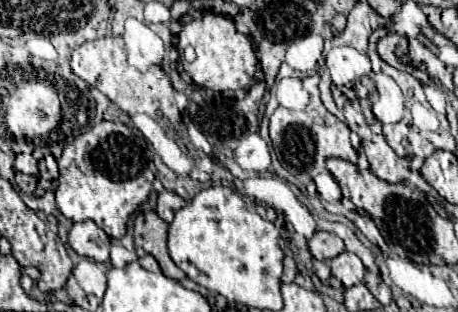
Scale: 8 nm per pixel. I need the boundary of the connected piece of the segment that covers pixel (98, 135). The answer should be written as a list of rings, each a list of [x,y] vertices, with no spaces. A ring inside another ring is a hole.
[[[101,121],[91,131],[79,135],[59,159],[57,207],[69,221],[95,221],[109,237],[125,235],[131,213],[153,189],[153,151],[145,137],[135,135],[123,123]]]

